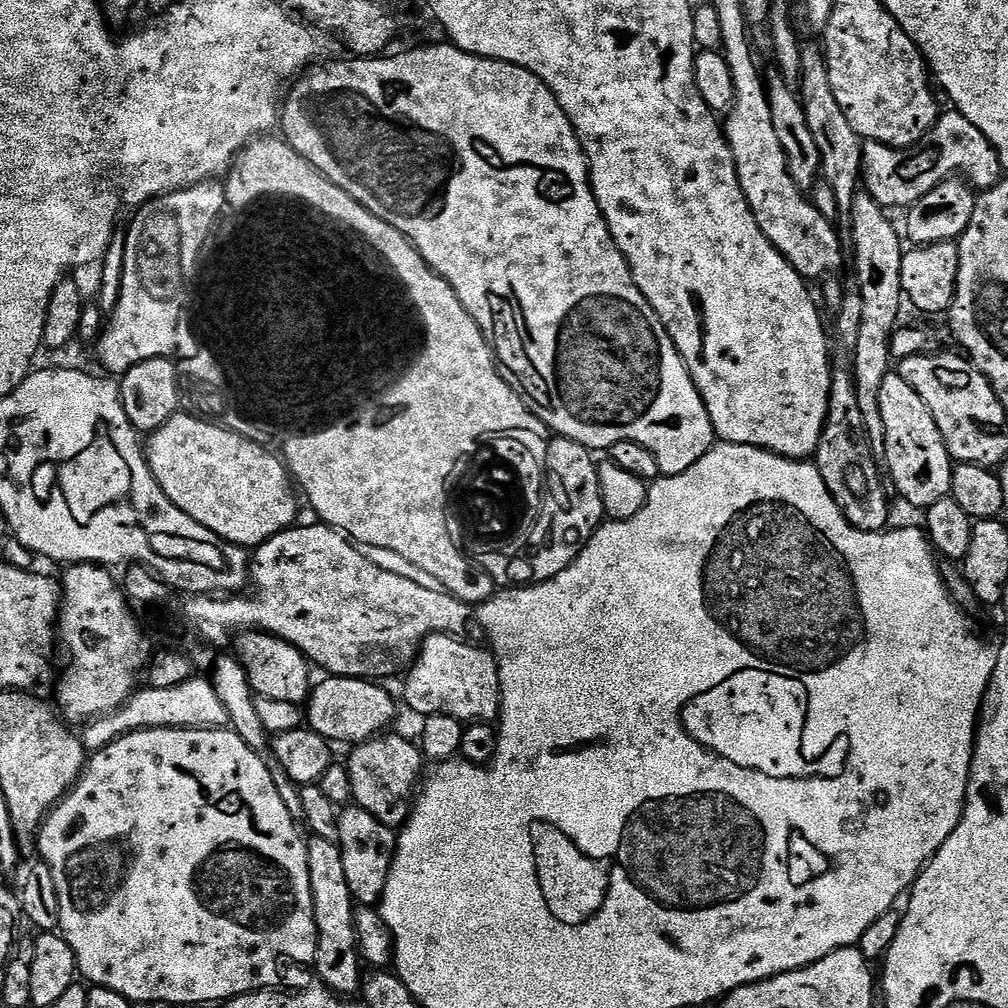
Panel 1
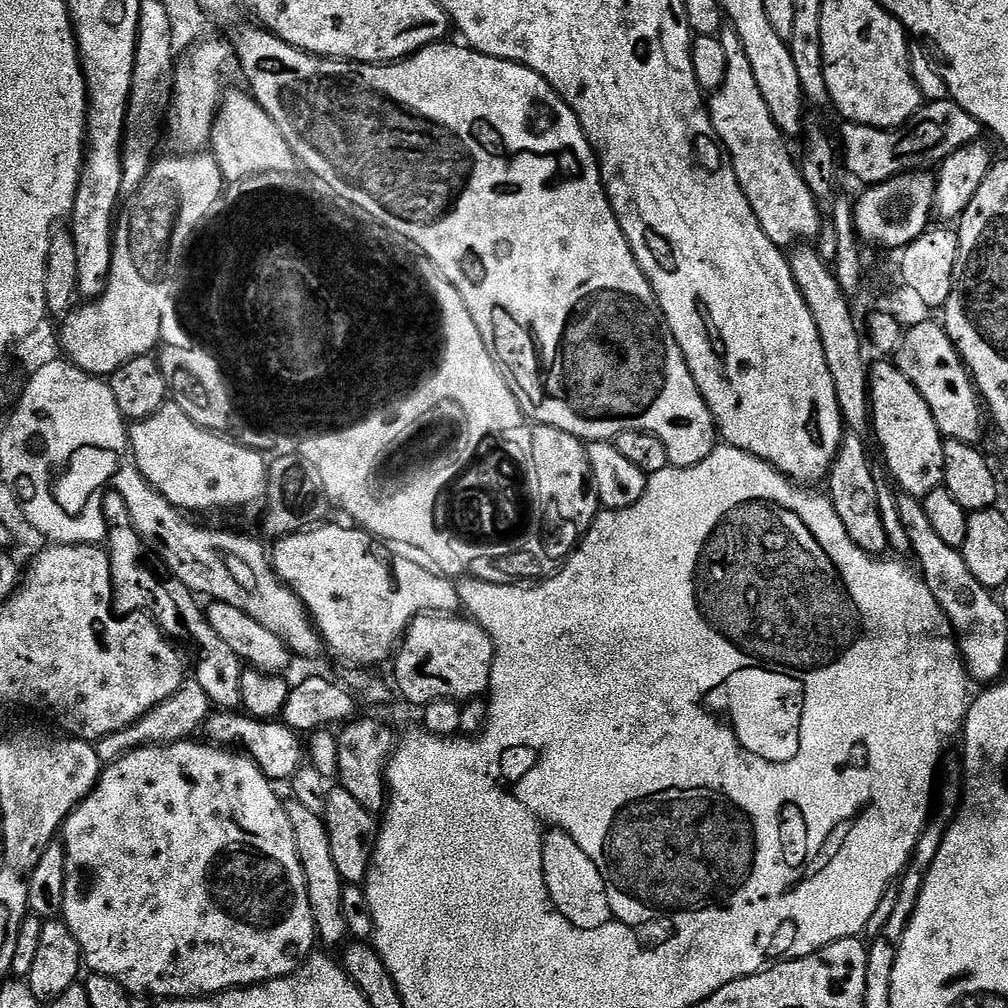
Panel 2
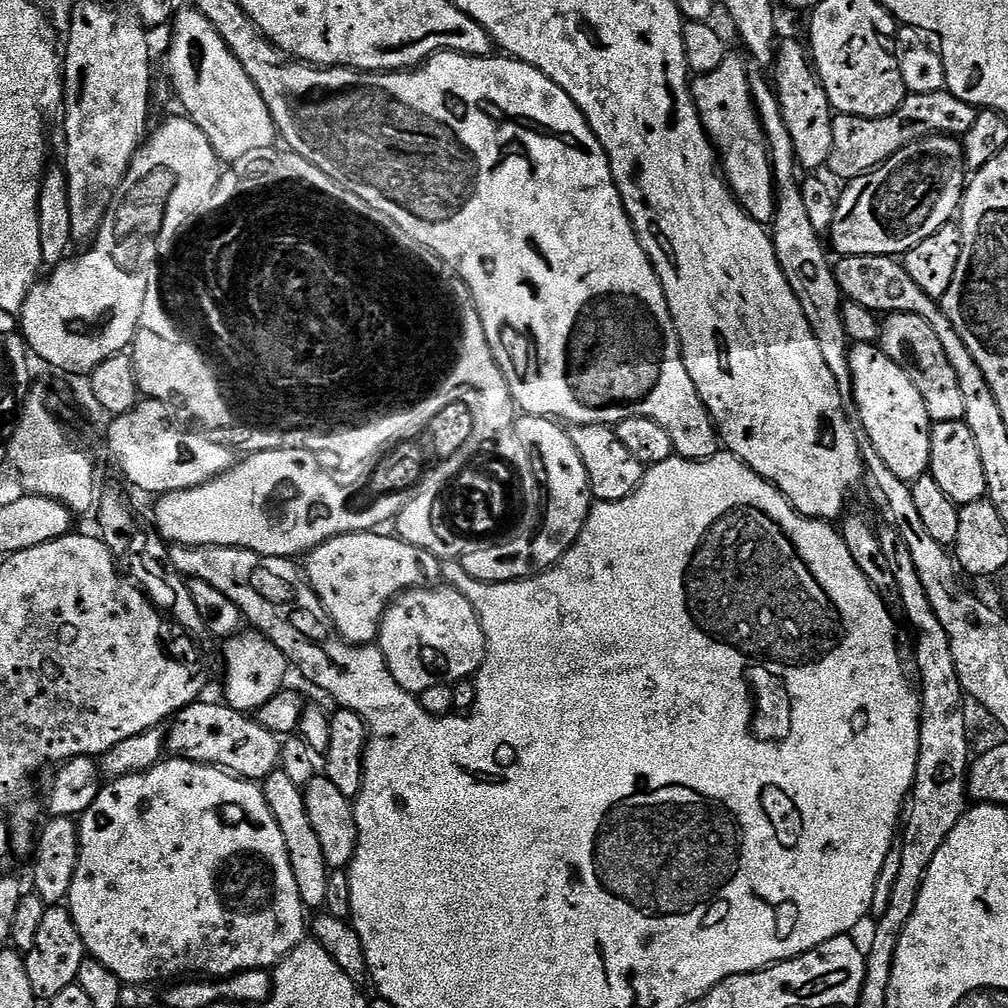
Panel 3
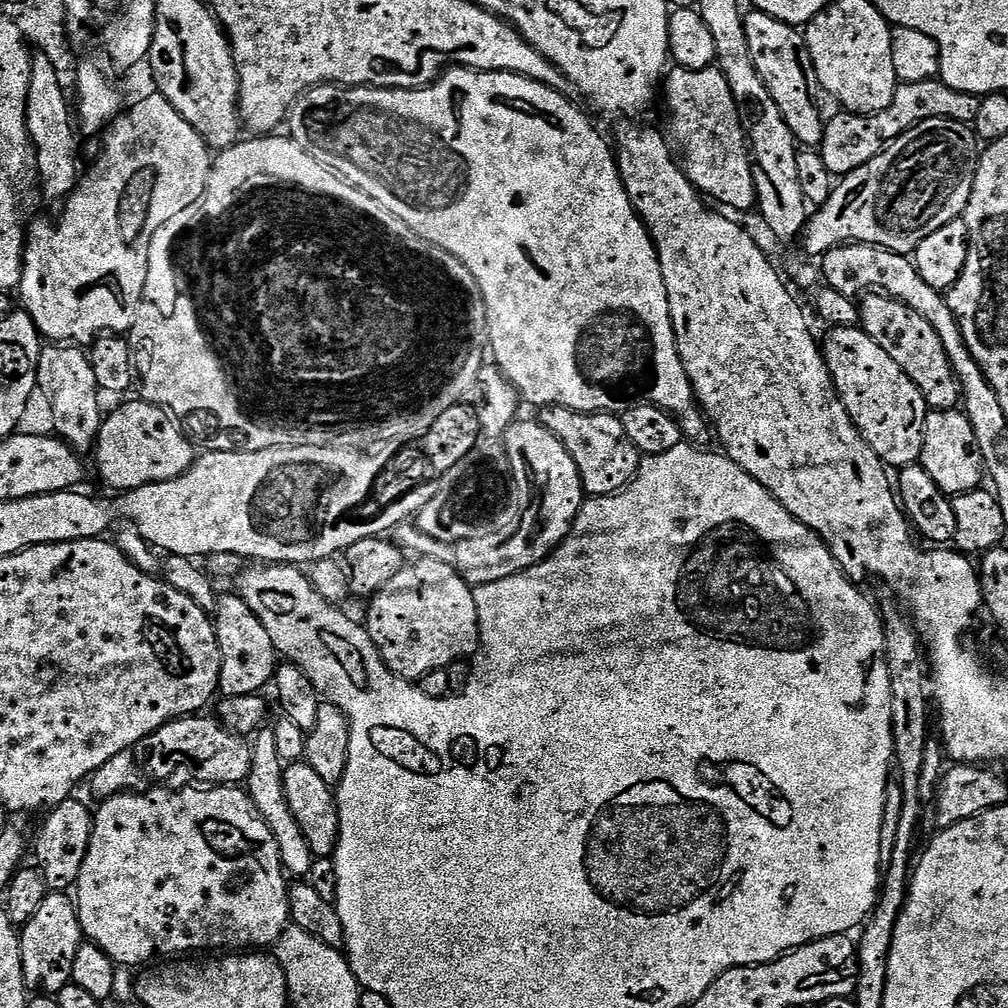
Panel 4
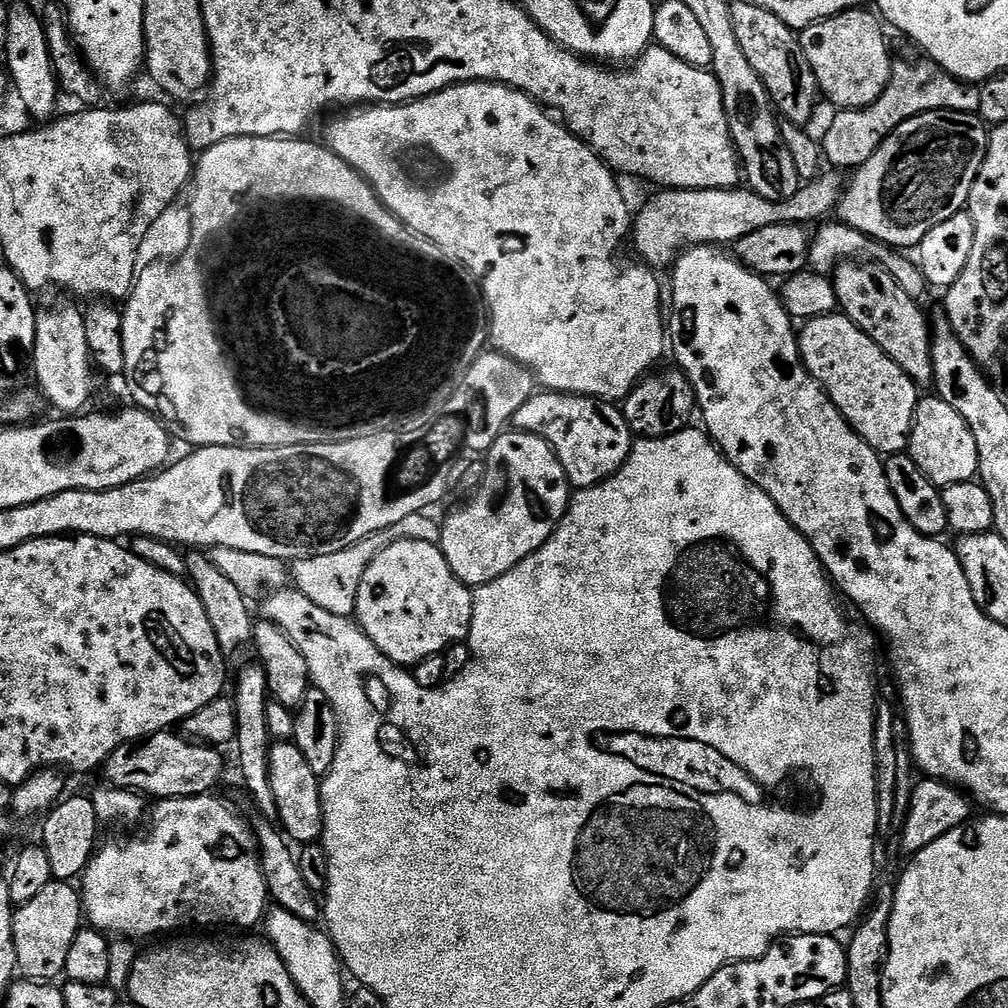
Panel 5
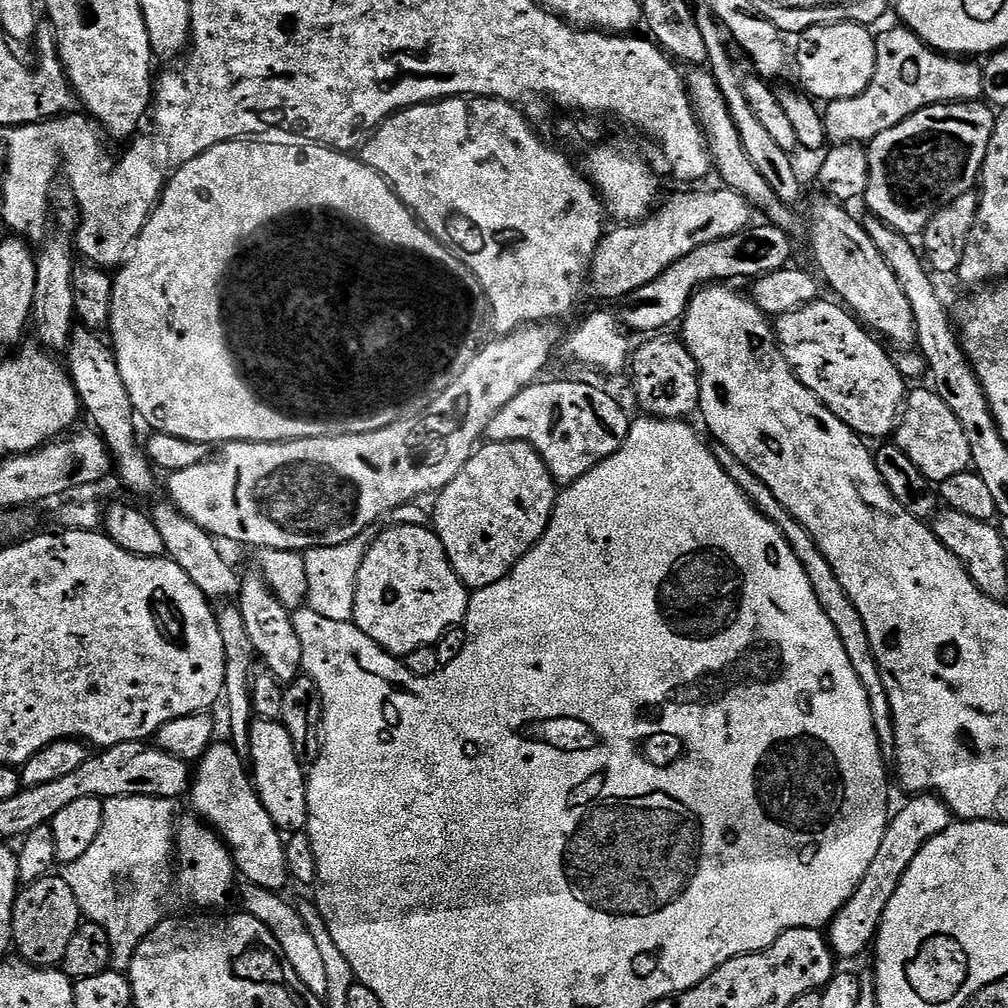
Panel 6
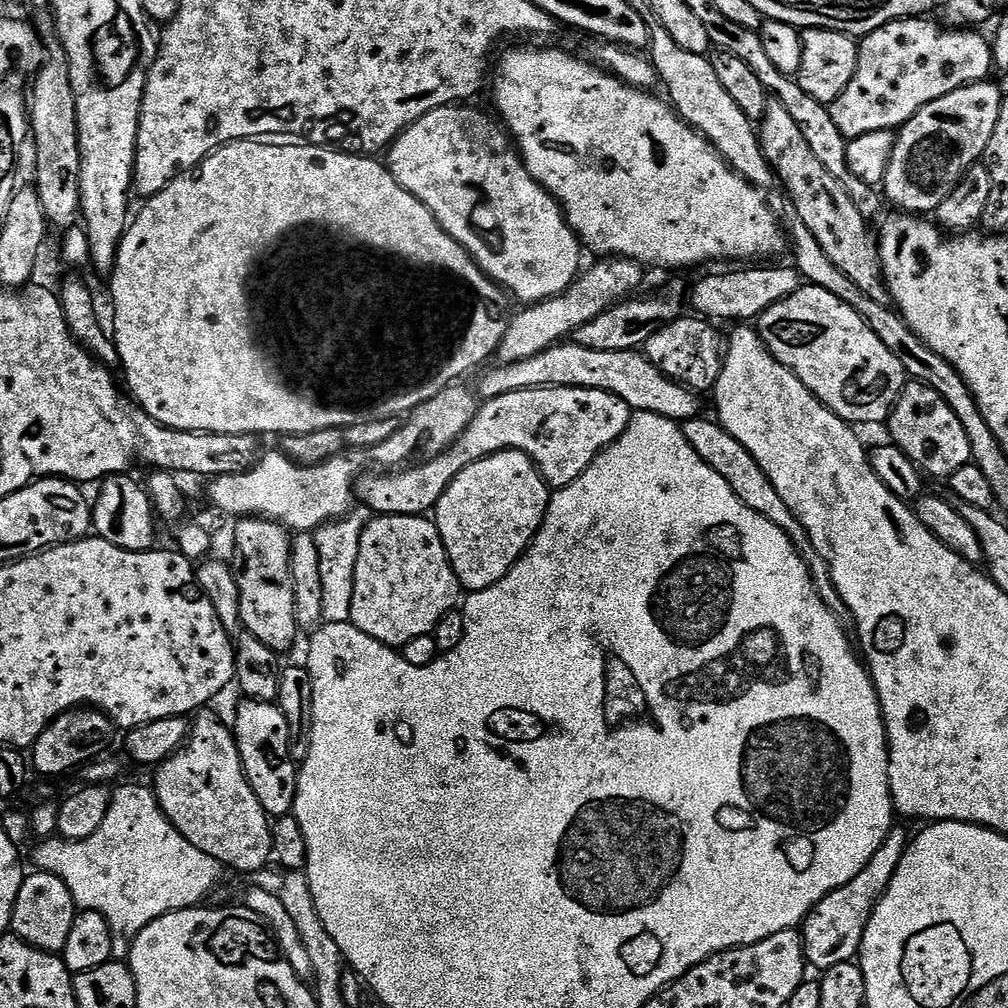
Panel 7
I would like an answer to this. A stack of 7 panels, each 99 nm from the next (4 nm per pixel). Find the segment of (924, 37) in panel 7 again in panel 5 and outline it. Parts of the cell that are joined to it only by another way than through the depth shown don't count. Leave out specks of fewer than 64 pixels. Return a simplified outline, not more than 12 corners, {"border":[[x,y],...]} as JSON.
{"border":[[897,59],[886,90],[837,111],[822,139],[836,168],[862,167],[923,112],[979,113],[979,87],[932,60]]}

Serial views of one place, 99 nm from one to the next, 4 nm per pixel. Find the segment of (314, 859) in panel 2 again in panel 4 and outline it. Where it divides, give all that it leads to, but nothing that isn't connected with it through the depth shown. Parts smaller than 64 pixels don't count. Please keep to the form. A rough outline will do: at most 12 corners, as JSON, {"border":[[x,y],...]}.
{"border":[[274,727],[251,737],[248,797],[270,826],[289,877],[312,871],[290,810]]}

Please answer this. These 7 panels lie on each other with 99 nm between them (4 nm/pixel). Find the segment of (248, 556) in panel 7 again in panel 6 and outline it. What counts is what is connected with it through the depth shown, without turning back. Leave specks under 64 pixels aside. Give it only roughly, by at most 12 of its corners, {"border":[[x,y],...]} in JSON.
{"border":[[263,579],[243,581],[242,622],[282,685],[302,675],[292,612]]}

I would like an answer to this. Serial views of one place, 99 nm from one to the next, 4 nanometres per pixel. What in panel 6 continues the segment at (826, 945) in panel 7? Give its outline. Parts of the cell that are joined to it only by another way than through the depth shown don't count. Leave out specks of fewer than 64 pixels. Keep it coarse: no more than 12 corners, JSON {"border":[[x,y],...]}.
{"border":[[935,794],[888,821],[858,890],[827,925],[839,959],[862,955],[918,850],[954,823]]}

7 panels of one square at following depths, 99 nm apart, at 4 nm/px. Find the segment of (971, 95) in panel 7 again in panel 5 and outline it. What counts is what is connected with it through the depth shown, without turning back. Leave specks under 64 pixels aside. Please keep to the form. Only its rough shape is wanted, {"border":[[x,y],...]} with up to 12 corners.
{"border":[[974,112],[898,126],[839,219],[915,249],[965,211],[990,139]]}

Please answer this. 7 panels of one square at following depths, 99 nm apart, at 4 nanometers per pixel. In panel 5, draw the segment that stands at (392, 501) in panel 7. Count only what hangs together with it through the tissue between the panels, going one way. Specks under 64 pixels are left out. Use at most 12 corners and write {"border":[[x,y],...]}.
{"border":[[537,391],[511,427],[545,440],[592,488],[634,443],[615,403]]}

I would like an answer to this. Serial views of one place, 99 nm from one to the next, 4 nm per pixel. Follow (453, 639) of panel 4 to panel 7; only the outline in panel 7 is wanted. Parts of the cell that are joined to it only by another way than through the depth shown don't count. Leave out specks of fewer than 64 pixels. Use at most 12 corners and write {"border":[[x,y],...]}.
{"border":[[376,516],[351,623],[390,648],[433,635],[462,589],[431,519]]}

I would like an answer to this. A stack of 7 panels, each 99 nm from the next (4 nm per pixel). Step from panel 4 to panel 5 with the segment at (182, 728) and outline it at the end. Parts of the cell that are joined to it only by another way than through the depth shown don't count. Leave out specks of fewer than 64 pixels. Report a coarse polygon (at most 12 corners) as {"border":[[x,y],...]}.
{"border":[[175,731],[118,746],[109,785],[153,801],[207,796],[221,749]]}

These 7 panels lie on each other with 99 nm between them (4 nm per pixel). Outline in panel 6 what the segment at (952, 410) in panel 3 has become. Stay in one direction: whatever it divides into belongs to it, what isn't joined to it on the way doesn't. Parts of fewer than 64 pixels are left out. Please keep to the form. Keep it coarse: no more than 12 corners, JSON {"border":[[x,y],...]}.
{"border":[[813,206],[815,271],[889,345],[915,345],[914,310],[863,223]]}

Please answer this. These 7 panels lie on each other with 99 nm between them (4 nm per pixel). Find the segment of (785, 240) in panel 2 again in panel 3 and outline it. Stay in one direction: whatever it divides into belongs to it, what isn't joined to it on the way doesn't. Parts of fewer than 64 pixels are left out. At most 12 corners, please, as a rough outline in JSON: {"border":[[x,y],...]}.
{"border":[[732,54],[691,100],[744,213],[765,226],[776,185],[750,75]]}

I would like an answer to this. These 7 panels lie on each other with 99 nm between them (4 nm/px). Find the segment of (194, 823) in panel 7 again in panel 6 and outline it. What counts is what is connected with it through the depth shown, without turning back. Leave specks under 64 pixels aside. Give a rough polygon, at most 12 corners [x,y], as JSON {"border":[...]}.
{"border":[[213,742],[190,780],[248,884],[289,883],[286,840],[245,757]]}

